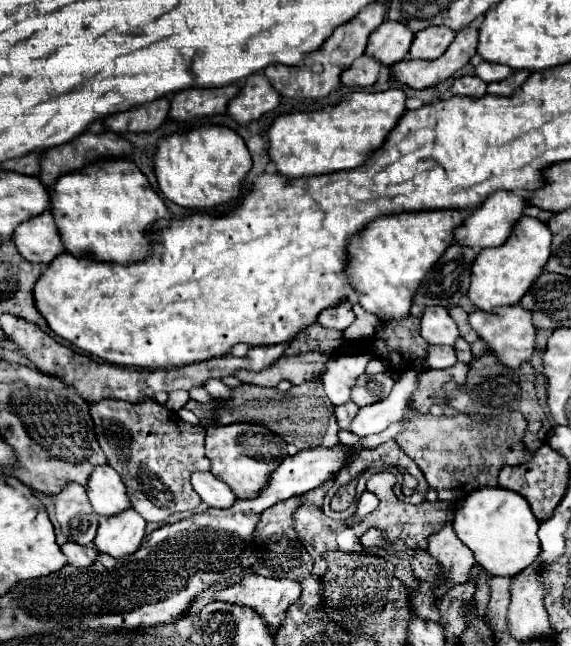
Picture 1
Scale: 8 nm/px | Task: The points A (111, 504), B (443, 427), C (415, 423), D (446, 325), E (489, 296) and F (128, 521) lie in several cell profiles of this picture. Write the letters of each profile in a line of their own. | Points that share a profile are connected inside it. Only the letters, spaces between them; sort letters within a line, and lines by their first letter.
A
B C
D
E
F

